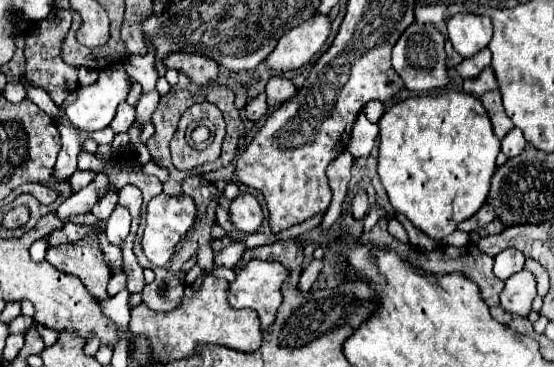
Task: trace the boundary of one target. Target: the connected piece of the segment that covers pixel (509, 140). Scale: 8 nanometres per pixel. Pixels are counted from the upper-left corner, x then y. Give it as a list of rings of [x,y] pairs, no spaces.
[[[511,129],[503,139],[501,139],[501,151],[511,159],[511,157],[517,157],[523,147],[525,147],[525,137],[523,137],[523,131],[521,129]]]

